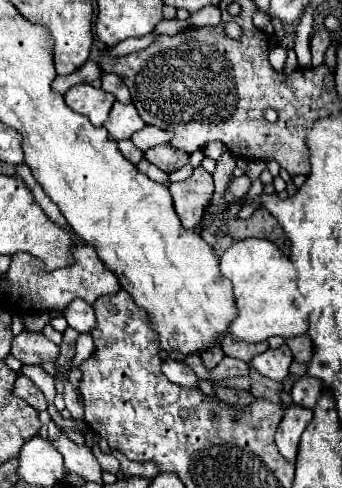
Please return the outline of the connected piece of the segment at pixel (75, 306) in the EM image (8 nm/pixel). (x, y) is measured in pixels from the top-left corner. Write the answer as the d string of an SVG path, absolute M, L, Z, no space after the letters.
M74 299L64 311L62 315L66 317L68 325L72 329L76 329L78 333L88 333L94 323L96 323L96 317L94 317L94 309L92 305L88 305L86 301L80 301L80 299Z

